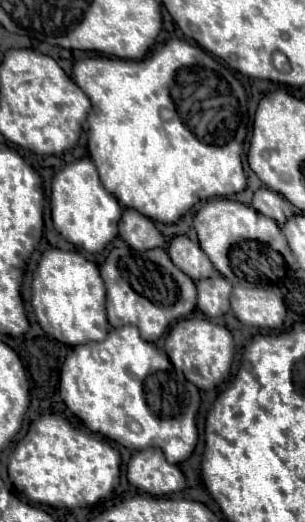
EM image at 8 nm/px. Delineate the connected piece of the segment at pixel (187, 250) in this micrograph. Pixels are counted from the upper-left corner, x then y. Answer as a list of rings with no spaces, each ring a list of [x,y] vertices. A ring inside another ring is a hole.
[[[176,236],[172,238],[168,246],[168,254],[172,262],[190,278],[200,280],[200,278],[210,278],[216,274],[216,268],[212,266],[210,258],[202,252],[198,242],[192,242],[188,236]]]

